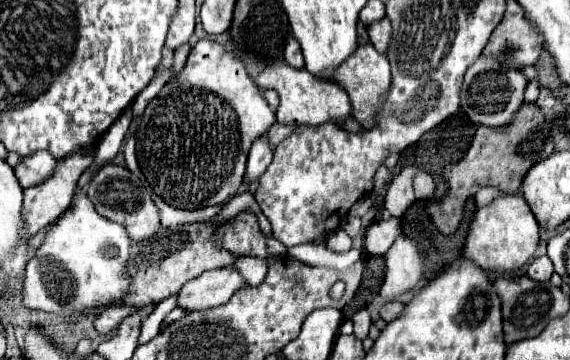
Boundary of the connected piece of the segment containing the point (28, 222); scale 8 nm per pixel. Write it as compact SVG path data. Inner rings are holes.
M84 149L84 153L72 153L72 157L66 157L64 161L56 161L56 173L52 173L52 179L48 177L48 181L24 189L24 237L32 239L40 229L48 227L70 207L72 195L76 191L76 183L80 175L94 163L94 155L96 149Z

